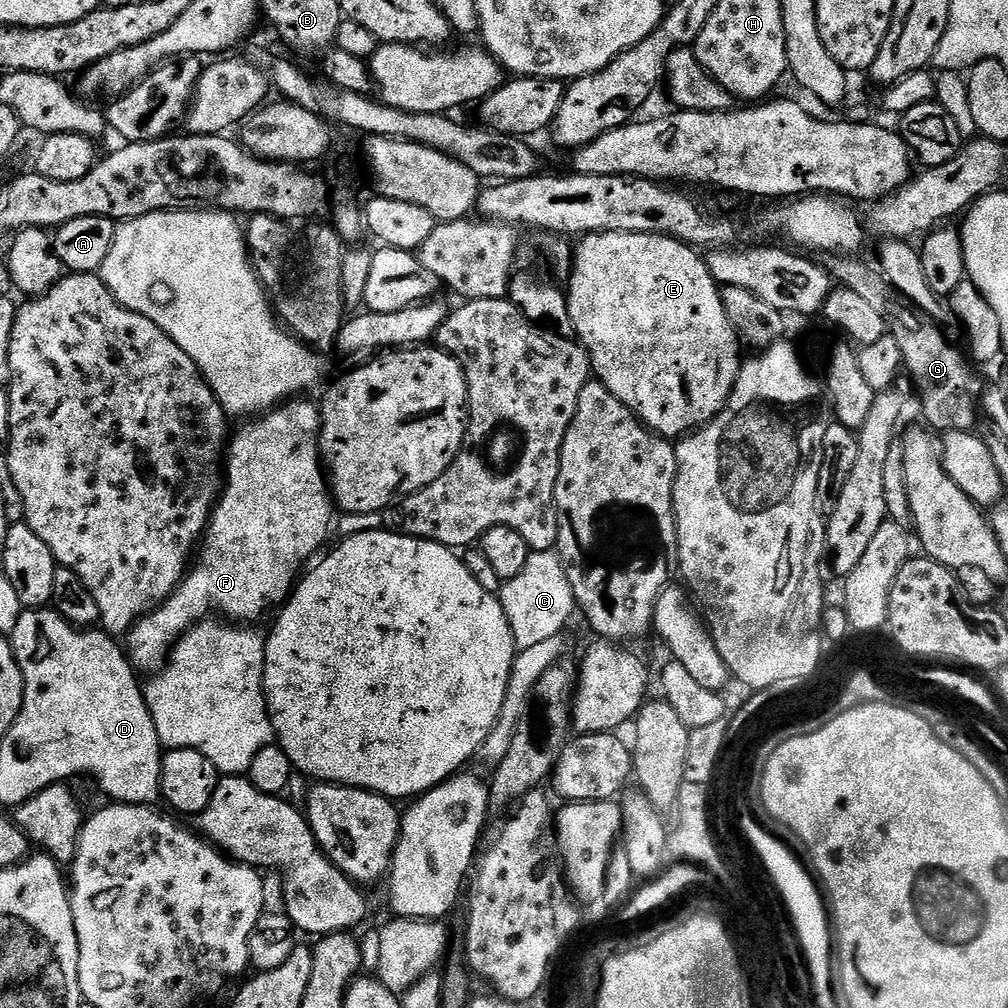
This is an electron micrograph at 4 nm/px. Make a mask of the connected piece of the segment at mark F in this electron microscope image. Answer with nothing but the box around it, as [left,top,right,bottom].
[126,398,334,673]

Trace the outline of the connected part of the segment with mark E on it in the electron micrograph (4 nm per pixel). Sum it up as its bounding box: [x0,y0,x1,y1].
[566,232,742,438]

